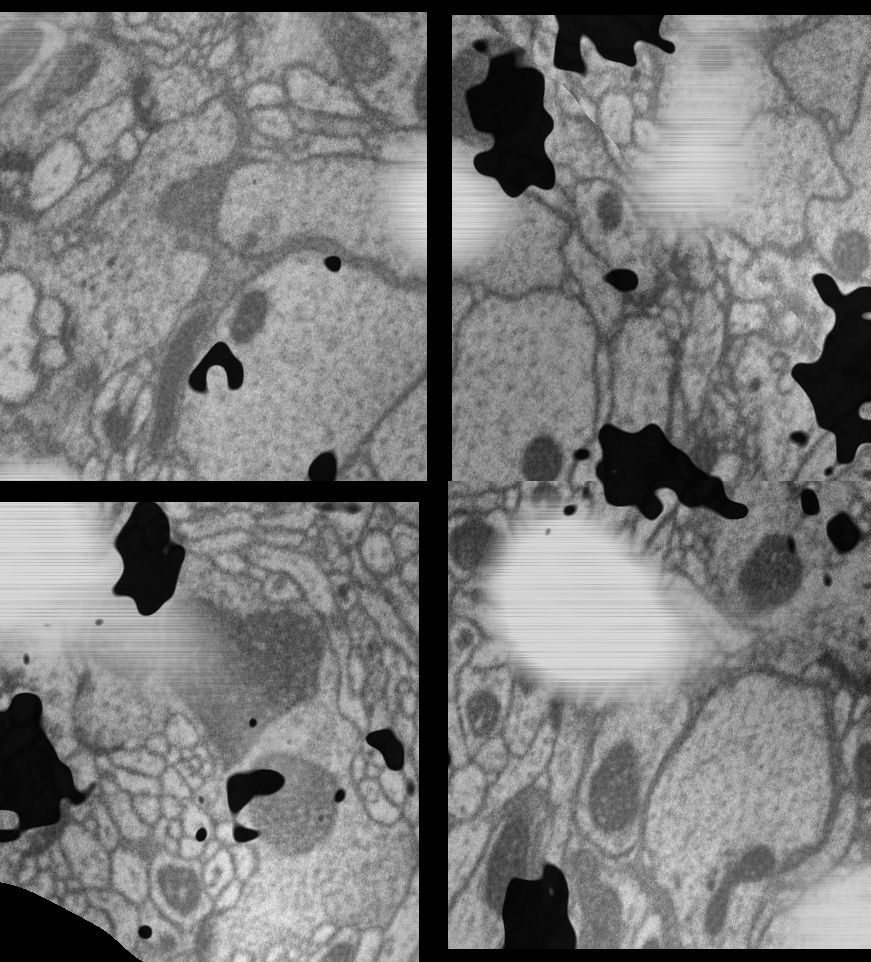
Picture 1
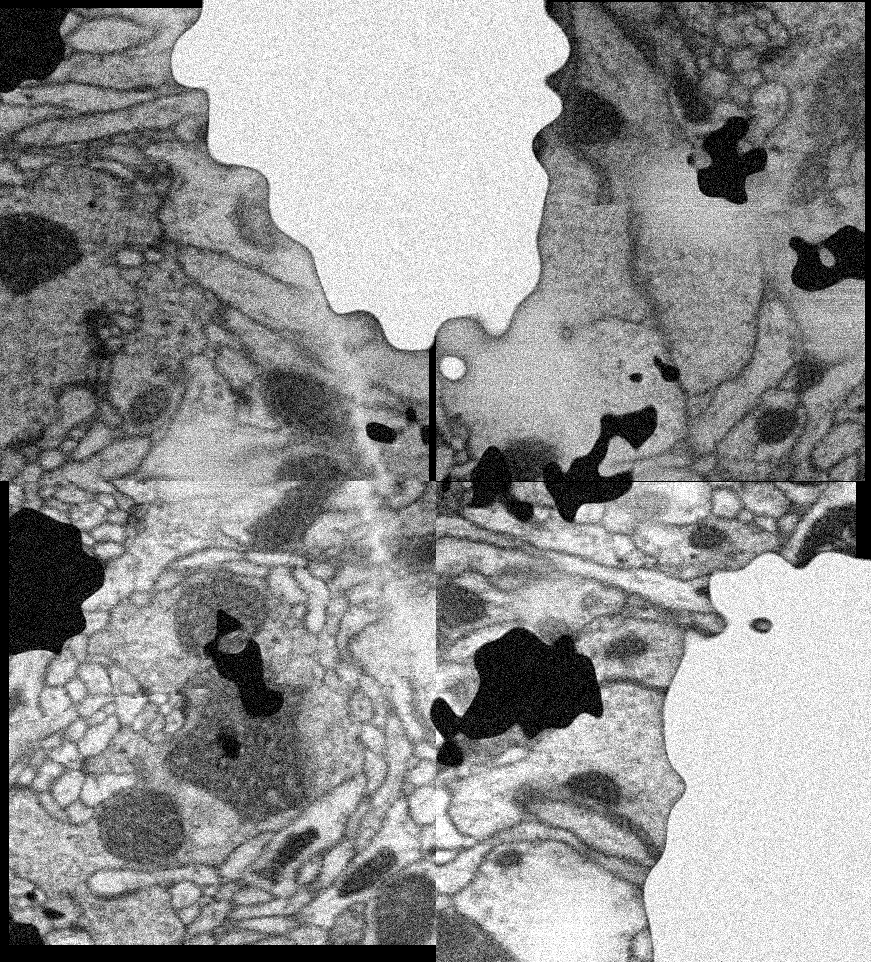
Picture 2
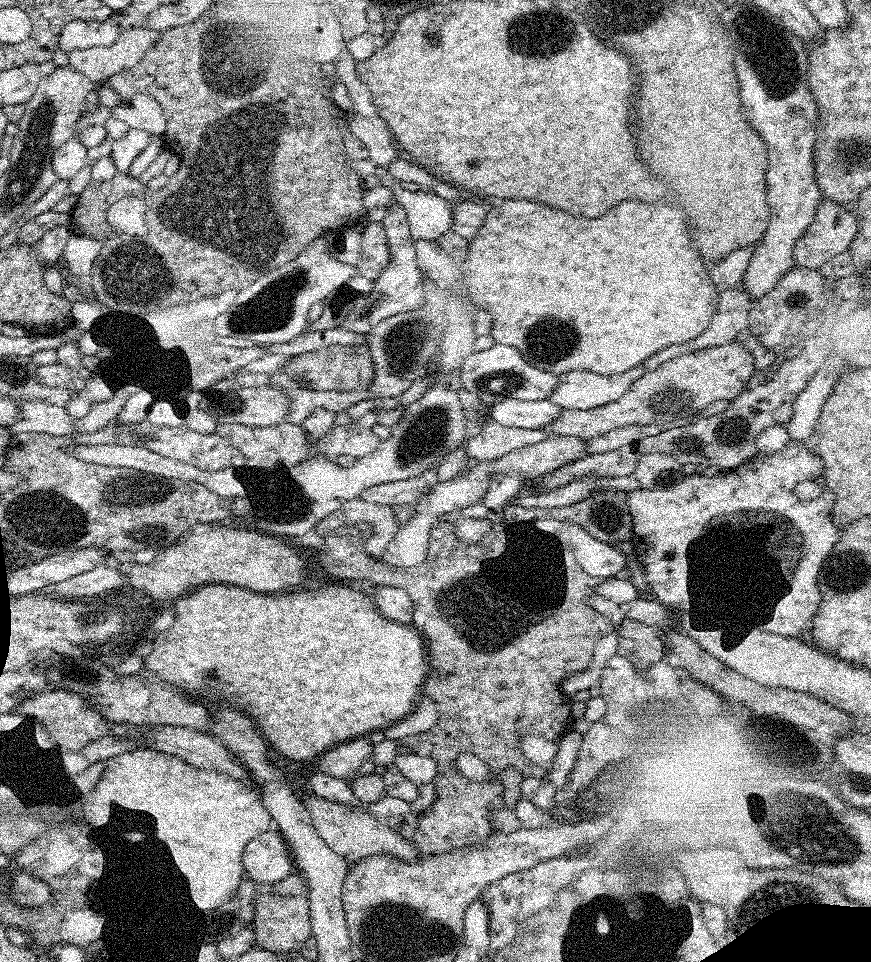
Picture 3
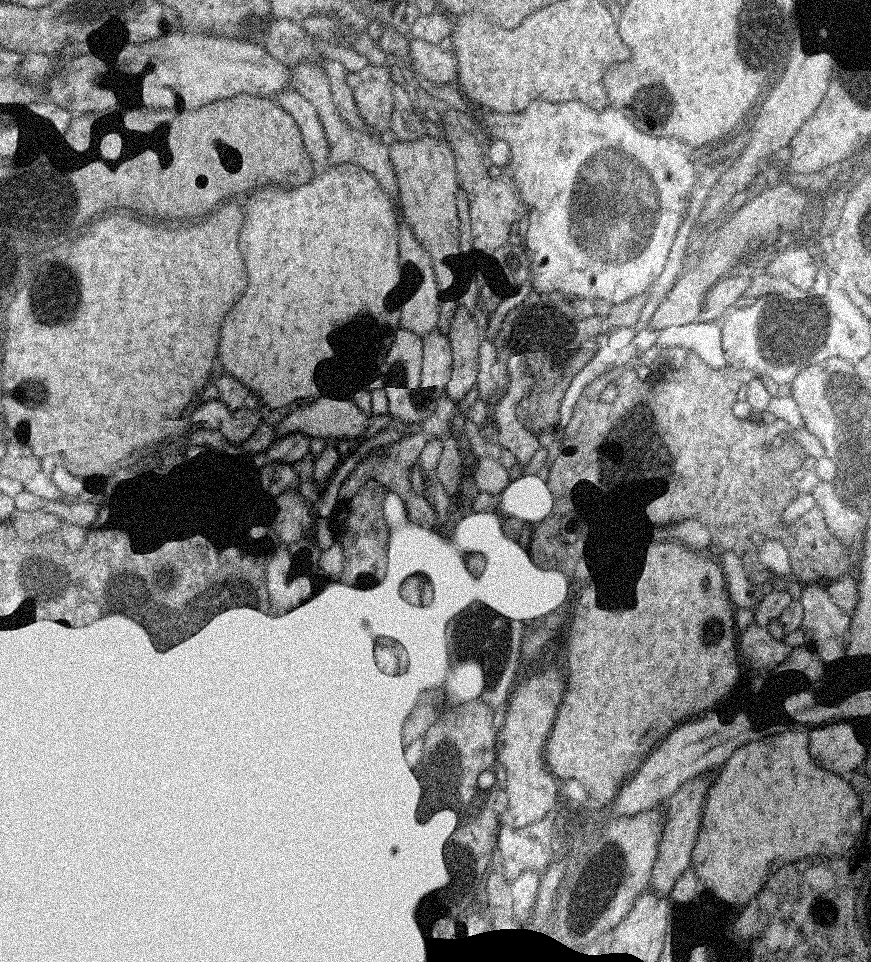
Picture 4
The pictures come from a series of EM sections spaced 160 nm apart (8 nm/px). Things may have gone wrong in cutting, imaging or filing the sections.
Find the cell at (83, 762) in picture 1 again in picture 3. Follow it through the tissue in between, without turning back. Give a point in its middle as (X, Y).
(50, 116)

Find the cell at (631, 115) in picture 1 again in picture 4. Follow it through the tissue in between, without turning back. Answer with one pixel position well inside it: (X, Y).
(434, 63)

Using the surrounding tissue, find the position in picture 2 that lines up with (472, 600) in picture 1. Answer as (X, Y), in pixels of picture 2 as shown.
(356, 915)

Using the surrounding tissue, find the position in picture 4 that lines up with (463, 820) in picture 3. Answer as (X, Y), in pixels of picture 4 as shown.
(836, 537)

